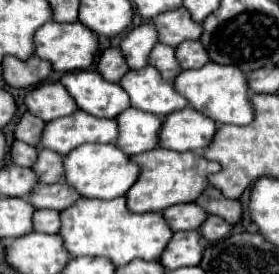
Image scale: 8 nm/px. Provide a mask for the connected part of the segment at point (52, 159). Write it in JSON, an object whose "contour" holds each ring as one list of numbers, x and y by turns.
{"contour":[[41,149,31,169,37,175,39,183,57,183,63,179,63,157,51,153,49,149]]}

